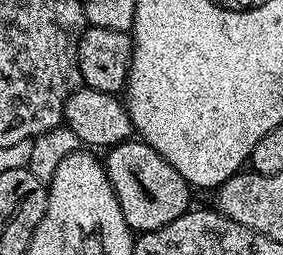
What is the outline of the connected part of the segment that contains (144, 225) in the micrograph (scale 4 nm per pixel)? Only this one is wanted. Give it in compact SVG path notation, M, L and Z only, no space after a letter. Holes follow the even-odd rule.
M138 139L123 141L112 145L105 153L105 168L107 178L115 192L121 215L128 229L136 234L157 231L165 227L165 223L173 223L188 209L192 208L192 186L181 176L153 147ZM107 157L107 161L106 161Z

